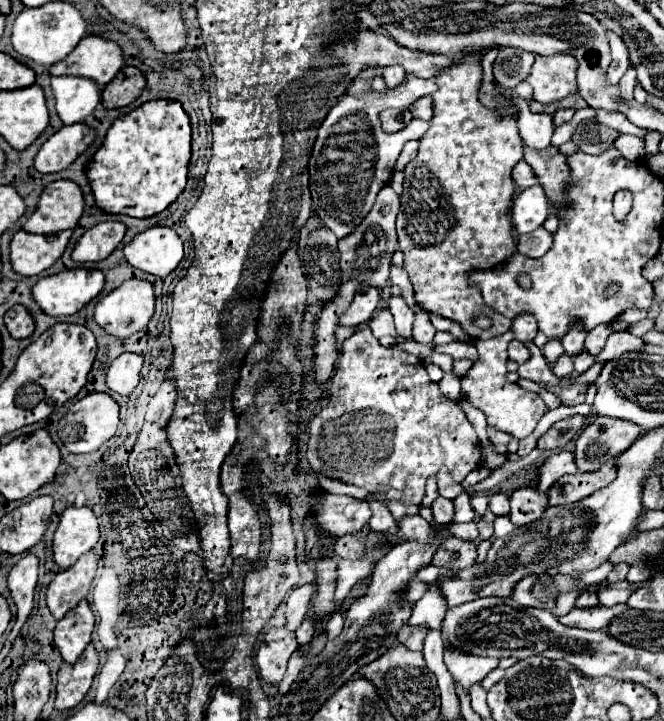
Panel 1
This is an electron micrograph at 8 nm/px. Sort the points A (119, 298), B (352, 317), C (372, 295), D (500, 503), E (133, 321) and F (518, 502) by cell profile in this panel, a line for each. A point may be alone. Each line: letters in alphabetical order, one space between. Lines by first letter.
A E
B C
D
F

